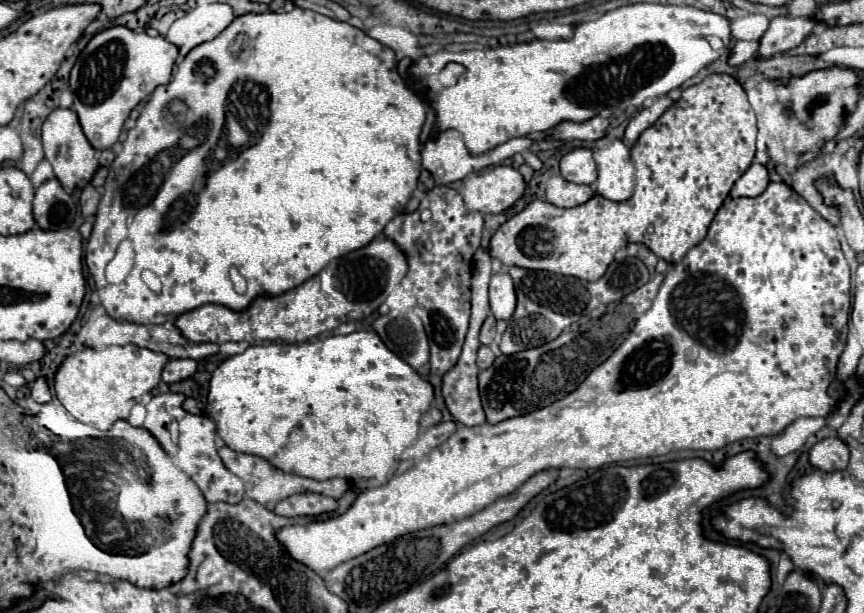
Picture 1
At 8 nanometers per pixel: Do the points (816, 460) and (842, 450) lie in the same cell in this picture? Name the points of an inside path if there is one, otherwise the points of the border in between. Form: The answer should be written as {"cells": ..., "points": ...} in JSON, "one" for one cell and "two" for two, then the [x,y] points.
{"cells":"one","points":[[828,450]]}

